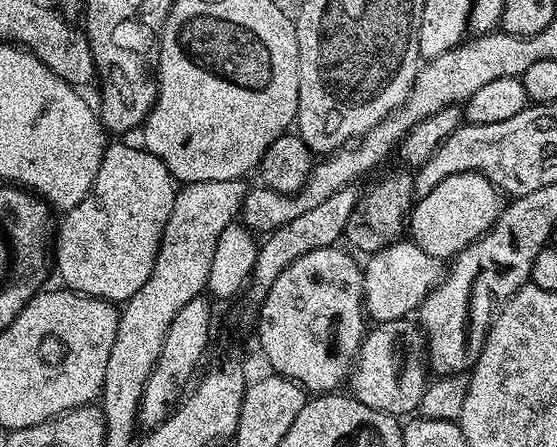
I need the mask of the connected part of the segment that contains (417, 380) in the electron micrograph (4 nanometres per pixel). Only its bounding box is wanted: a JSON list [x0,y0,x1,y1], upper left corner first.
[349,320,429,418]

